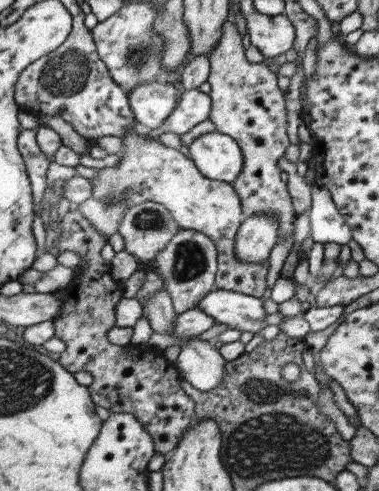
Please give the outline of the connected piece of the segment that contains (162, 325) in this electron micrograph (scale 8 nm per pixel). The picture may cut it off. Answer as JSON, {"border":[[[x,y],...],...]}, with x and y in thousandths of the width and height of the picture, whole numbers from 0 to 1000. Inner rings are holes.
{"border":[[[435,589],[412,593],[396,605],[369,617],[372,637],[383,640],[398,672],[412,680],[441,682],[456,666],[456,652],[464,637],[459,635],[446,599]]]}

